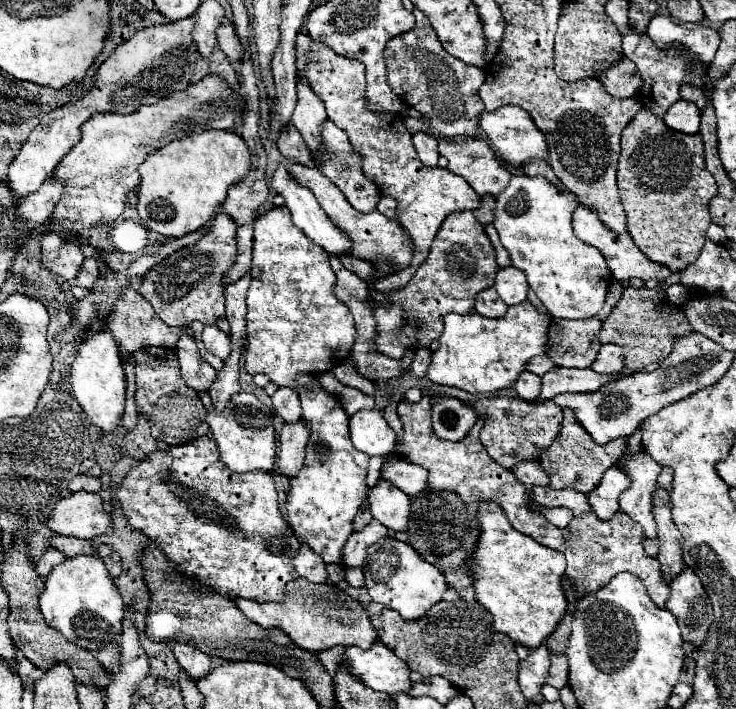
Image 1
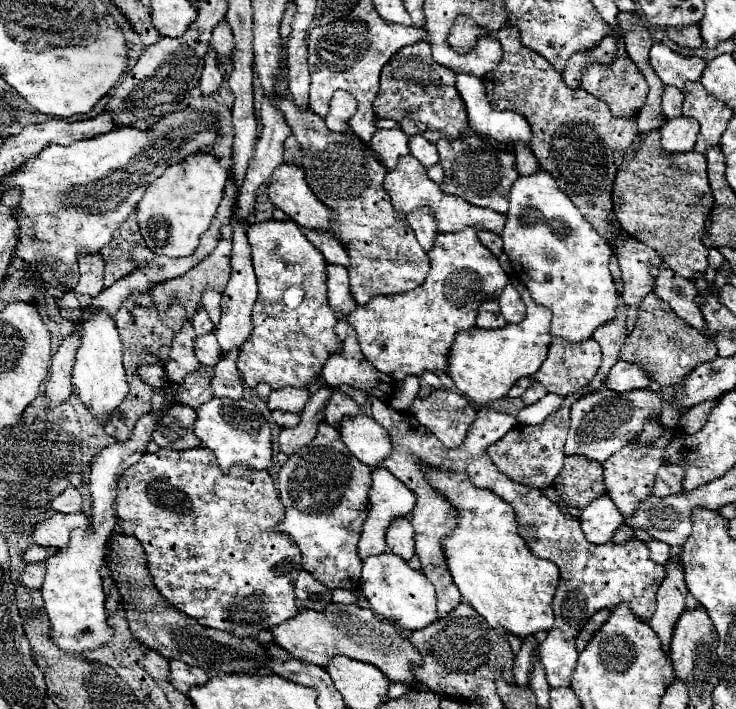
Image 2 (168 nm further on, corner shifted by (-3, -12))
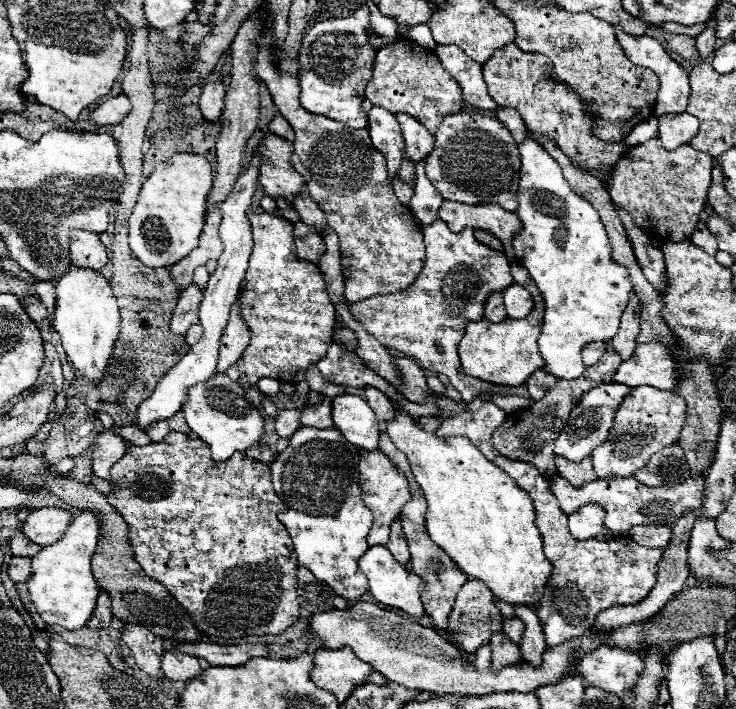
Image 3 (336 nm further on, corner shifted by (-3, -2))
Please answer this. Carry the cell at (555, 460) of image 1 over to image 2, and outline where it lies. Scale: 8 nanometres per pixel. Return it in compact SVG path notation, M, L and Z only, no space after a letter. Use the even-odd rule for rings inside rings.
M570 456L566 458L562 472L554 480L554 488L566 504L582 510L592 500L606 494L602 466L582 456Z

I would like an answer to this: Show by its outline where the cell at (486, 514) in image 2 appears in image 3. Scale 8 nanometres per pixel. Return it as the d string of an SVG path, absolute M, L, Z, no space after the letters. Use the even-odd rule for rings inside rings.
M396 406L396 418L388 422L388 436L408 456L416 482L420 484L426 500L426 528L430 538L460 566L470 578L482 580L496 600L504 600L512 606L538 606L544 586L552 574L552 564L542 552L542 538L534 526L534 506L528 494L516 486L516 482L498 466L482 456L482 452L466 438L438 438L424 432L414 420Z

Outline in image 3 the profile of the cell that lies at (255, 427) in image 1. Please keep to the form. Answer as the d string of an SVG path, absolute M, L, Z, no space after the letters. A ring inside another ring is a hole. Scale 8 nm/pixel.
M216 374L212 382L204 386L192 386L188 392L188 402L182 406L184 418L192 432L196 432L212 450L212 460L222 462L234 452L246 452L258 446L264 436L264 418L254 402L248 398L238 382L232 382L226 374Z

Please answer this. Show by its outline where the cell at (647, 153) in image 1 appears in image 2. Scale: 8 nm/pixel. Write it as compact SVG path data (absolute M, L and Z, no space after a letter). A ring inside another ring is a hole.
M658 130L638 134L636 140L624 154L624 162L616 172L614 188L612 188L612 206L620 226L636 240L644 242L646 246L654 248L664 266L674 270L684 278L692 278L696 272L704 272L708 268L708 248L702 244L702 230L706 228L706 218L712 212L714 196L706 176L706 156L698 152L684 152L684 154L668 154L660 146Z

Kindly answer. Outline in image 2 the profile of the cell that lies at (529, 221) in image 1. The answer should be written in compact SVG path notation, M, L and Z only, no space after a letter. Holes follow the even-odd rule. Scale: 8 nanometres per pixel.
M536 172L534 176L520 176L512 190L510 190L510 210L508 210L508 222L502 230L504 240L504 252L508 254L512 262L514 276L522 280L526 286L532 286L532 298L546 308L552 310L552 322L550 322L550 334L552 338L562 338L568 342L580 342L592 338L592 332L608 324L618 316L618 292L614 288L614 280L608 270L608 260L612 248L608 242L584 220L580 210L572 204L560 188L556 188L556 180L552 180L550 172Z

